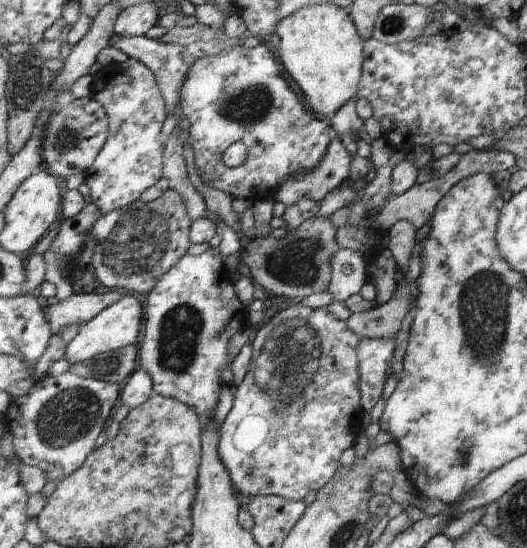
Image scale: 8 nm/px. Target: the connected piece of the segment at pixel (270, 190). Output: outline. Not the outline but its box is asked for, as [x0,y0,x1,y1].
[182,44,332,198]

